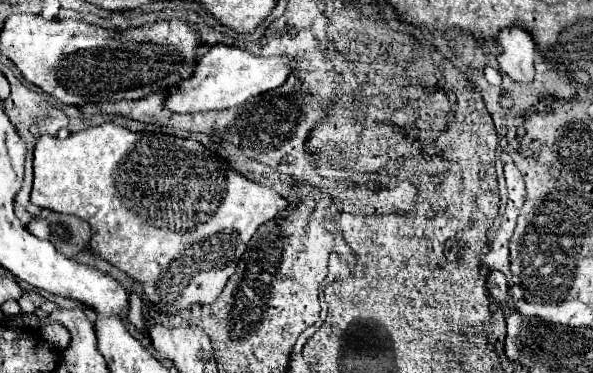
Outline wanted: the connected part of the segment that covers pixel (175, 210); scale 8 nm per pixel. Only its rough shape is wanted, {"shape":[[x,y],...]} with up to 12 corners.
{"shape":[[191,138],[35,142],[31,202],[161,314],[211,304],[287,200]]}

